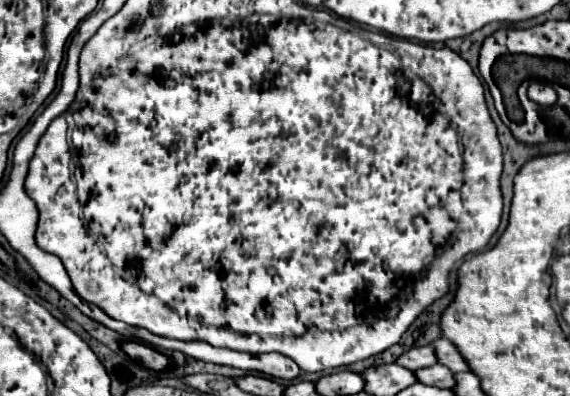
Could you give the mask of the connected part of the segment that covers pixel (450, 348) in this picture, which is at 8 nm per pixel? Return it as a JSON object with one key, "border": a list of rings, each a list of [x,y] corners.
{"border":[[[439,337],[437,341],[433,341],[433,349],[437,353],[437,363],[449,367],[453,373],[457,373],[457,371],[469,371],[467,363],[463,361],[463,357],[455,349],[455,345],[451,341],[447,341],[445,337]]]}

